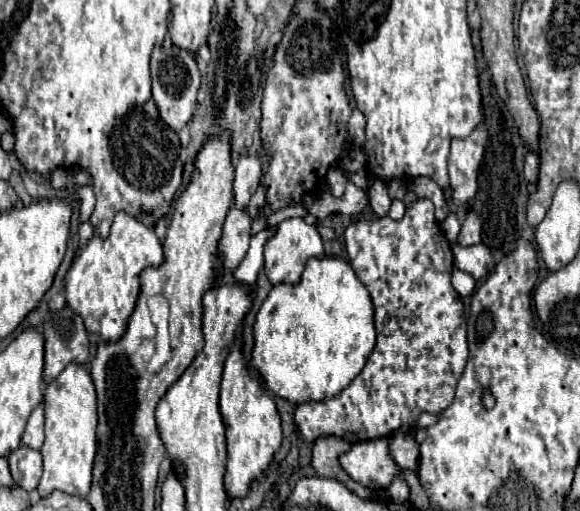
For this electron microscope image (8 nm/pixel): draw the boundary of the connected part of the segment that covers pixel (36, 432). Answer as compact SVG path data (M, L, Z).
M39 404L31 412L31 416L29 416L29 422L27 422L27 428L25 428L25 434L23 434L21 444L23 446L29 446L33 450L41 450L43 438L45 438L45 434L43 434L43 406Z

